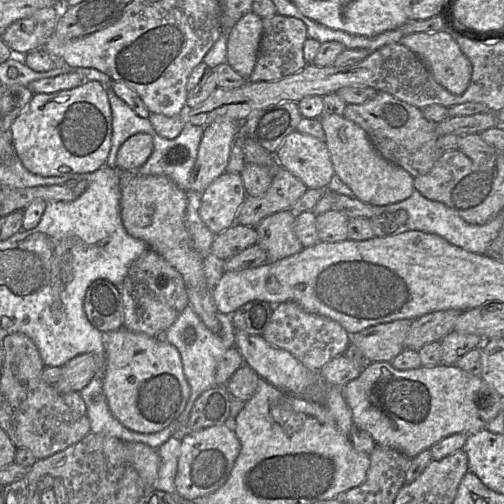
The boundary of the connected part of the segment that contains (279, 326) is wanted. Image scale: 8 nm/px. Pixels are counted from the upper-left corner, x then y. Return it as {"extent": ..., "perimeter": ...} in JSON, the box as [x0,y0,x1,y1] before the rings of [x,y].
{"extent":[262,302,350,371],"perimeter":[[[293,302],[274,306],[270,322],[262,337],[271,345],[291,353],[304,366],[320,371],[337,356],[343,355],[350,344],[349,333],[336,321],[309,313]]]}

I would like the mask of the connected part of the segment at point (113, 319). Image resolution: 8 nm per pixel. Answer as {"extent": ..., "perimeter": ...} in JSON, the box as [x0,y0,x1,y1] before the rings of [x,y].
{"extent":[84,279,122,334],"perimeter":[[[105,279],[92,282],[86,290],[84,311],[102,334],[122,328],[122,300],[115,285]]]}

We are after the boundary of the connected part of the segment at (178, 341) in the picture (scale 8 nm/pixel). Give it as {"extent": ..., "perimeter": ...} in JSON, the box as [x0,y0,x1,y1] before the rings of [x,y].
{"extent":[163,304,235,441],"perimeter":[[[189,304],[163,334],[163,341],[173,345],[178,350],[183,365],[183,372],[190,387],[187,404],[176,419],[178,429],[173,437],[180,441],[185,435],[189,434],[187,431],[187,422],[194,402],[203,392],[217,387],[215,383],[217,363],[229,348],[235,346],[235,329],[231,323],[230,316],[218,311],[217,318],[221,324],[221,331],[218,335],[215,335],[208,330]]]}

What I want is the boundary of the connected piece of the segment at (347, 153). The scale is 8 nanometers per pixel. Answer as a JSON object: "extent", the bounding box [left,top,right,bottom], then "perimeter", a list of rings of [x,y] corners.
{"extent":[319,114,415,206],"perimeter":[[[323,114],[319,120],[325,132],[325,143],[334,171],[352,189],[357,199],[375,206],[386,206],[412,195],[415,190],[414,177],[402,167],[384,159],[359,125],[335,114]]]}

